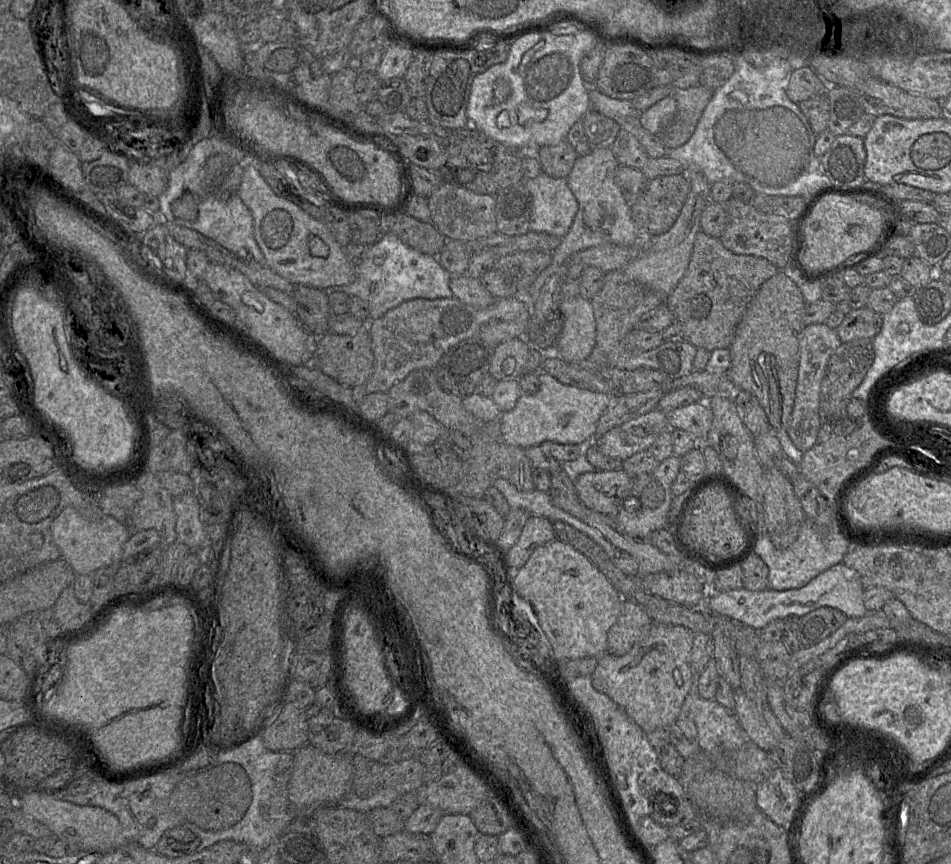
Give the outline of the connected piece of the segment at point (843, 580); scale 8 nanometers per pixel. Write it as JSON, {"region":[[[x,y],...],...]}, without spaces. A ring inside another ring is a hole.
{"region":[[[841,562],[823,571],[805,586],[796,589],[778,591],[767,588],[761,591],[750,591],[741,587],[719,592],[708,588],[705,609],[721,617],[741,622],[755,630],[761,630],[774,619],[802,617],[823,606],[838,609],[847,618],[863,617],[868,612],[863,603],[863,593],[864,587],[858,576]]]}

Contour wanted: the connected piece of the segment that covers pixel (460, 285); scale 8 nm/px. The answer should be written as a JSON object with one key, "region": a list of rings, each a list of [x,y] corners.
{"region":[[[467,275],[452,277],[449,283],[453,297],[476,309],[490,307],[497,300],[480,283]]]}

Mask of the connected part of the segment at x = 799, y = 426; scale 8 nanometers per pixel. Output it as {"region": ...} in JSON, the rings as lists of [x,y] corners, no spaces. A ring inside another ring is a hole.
{"region":[[[825,323],[805,326],[801,334],[799,340],[800,359],[795,399],[787,427],[787,433],[790,439],[801,452],[810,449],[816,441],[820,428],[819,398],[821,381],[830,356],[841,343],[836,330],[828,327]]]}

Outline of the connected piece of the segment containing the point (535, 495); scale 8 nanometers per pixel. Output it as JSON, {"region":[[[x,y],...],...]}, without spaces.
{"region":[[[503,478],[496,479],[491,486],[504,495],[511,509],[524,509],[530,515],[544,517],[552,523],[555,521],[567,523],[600,545],[611,559],[616,555],[616,548],[597,529],[556,507],[552,503],[550,492],[537,489],[522,492]]]}

